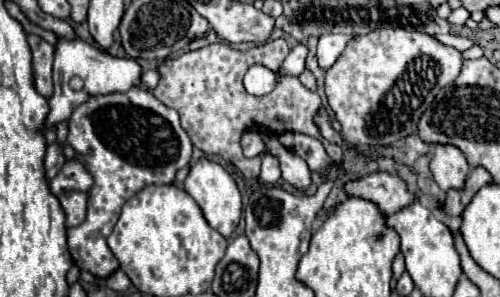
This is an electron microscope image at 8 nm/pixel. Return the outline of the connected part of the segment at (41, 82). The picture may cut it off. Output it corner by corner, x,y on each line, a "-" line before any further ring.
29,34
29,48
33,54
33,84
35,90
49,98
53,94
53,82
51,82
51,64
53,64
53,52
55,48
47,44
41,36

